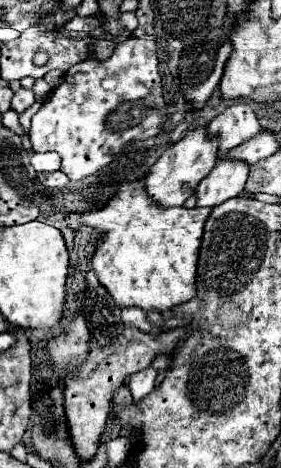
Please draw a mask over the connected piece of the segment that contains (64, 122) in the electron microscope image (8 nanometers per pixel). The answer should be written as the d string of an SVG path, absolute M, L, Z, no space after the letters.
M128 37L116 45L110 59L96 61L90 57L74 65L32 117L28 135L34 151L60 153L62 173L78 181L106 167L114 153L122 151L130 141L156 137L162 129L164 113L156 43Z

